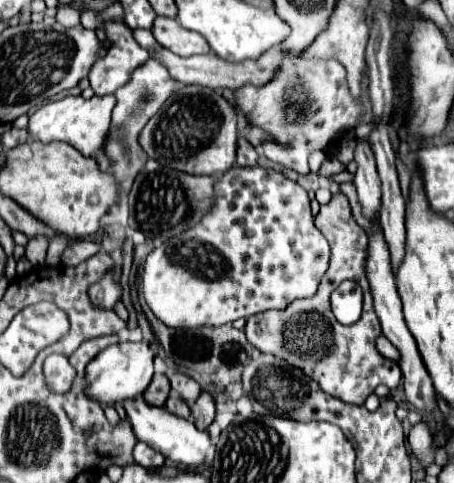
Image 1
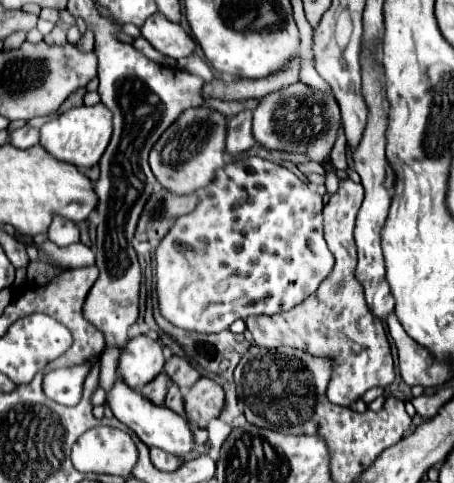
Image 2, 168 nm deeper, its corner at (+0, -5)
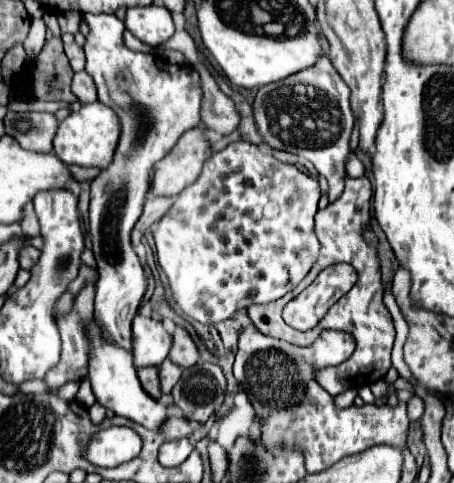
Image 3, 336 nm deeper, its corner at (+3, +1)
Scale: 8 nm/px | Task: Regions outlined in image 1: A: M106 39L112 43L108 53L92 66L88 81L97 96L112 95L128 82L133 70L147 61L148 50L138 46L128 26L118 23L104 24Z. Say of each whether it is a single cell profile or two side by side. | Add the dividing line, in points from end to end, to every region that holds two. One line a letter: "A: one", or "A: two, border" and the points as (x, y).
A: one

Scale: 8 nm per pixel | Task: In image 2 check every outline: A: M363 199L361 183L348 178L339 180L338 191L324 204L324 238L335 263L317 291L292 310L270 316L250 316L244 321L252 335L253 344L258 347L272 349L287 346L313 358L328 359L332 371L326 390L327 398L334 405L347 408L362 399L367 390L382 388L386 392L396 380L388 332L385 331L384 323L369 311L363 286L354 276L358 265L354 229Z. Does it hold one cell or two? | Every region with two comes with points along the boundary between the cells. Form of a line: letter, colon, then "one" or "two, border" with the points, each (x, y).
A: one

